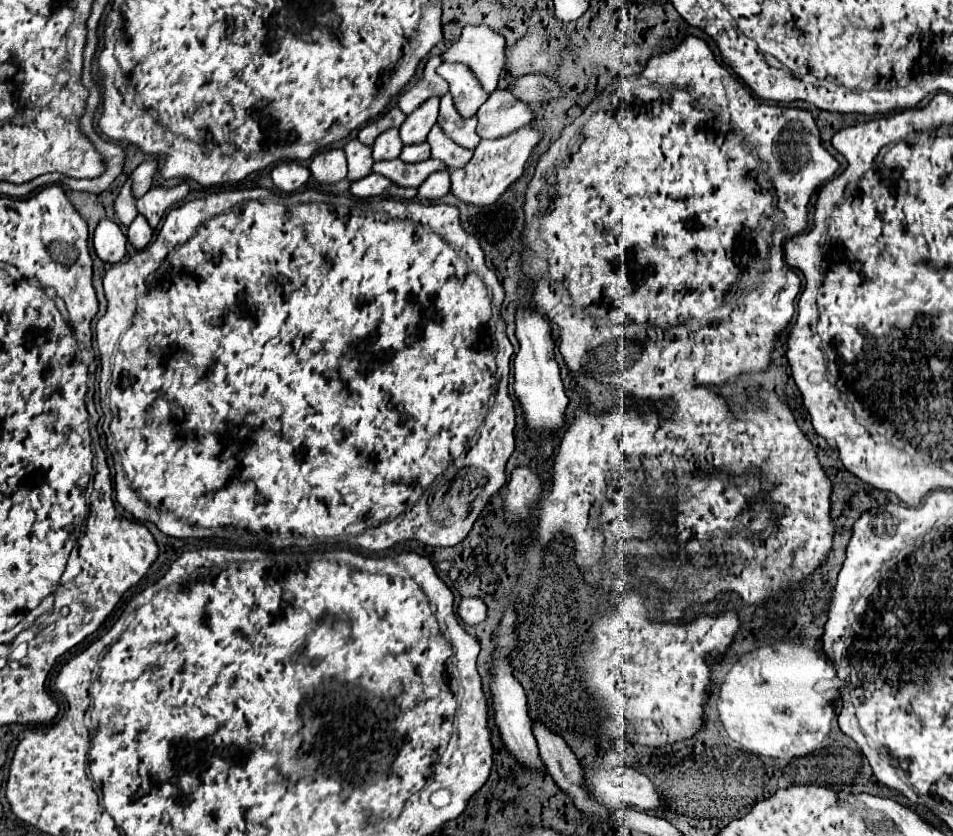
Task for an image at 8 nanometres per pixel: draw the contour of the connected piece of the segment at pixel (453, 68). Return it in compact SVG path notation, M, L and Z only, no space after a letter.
M441 64L437 74L449 82L449 92L453 96L455 108L461 118L471 118L479 110L479 106L487 100L487 92L475 82L475 76L463 64Z

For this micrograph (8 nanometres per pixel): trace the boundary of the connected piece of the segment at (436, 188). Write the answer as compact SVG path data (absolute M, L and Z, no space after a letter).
M443 170L443 172L431 174L431 176L419 186L417 196L419 196L419 200L439 200L439 198L443 198L447 192L449 192L449 172Z

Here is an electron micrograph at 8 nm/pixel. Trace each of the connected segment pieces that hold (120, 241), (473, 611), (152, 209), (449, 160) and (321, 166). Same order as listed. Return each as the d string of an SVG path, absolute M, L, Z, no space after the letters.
M101 220L93 232L93 248L103 262L119 262L125 256L125 242L121 226L113 220Z
M461 598L457 612L467 624L479 624L487 616L487 608L479 598Z
M183 182L183 184L175 186L175 188L169 188L169 190L151 188L145 196L137 198L137 212L147 218L151 228L157 228L163 214L171 206L183 202L187 198L187 194L189 194L189 184L187 182Z
M439 126L431 128L431 132L427 136L427 144L431 146L431 158L445 162L449 170L463 168L471 160L471 154L473 154L473 150L461 148L455 142L451 142Z
M327 150L323 154L317 154L309 164L311 176L319 184L335 184L347 176L347 164L343 150Z

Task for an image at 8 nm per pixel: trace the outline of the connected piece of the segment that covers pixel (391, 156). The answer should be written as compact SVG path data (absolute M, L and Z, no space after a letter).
M387 130L383 132L375 144L373 144L373 160L395 160L401 154L401 140L399 140L399 130Z

